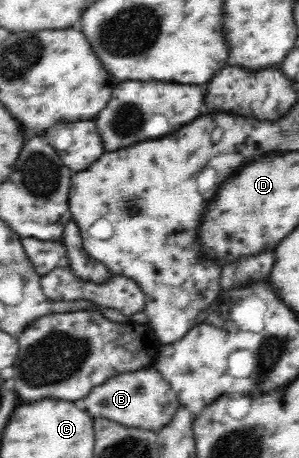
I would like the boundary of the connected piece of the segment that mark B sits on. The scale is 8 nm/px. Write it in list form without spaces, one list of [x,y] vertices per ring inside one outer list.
[[[156,368],[138,369],[112,376],[92,388],[84,398],[81,398],[81,402],[91,413],[92,419],[104,417],[122,425],[154,432],[158,432],[164,425],[169,424],[170,417],[176,412],[179,404],[171,384],[168,384]]]

